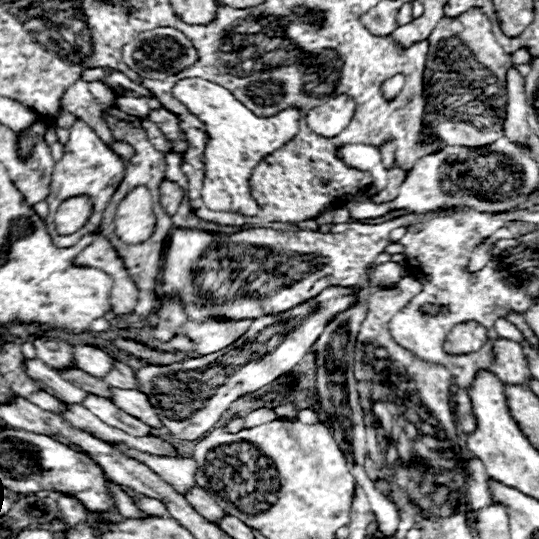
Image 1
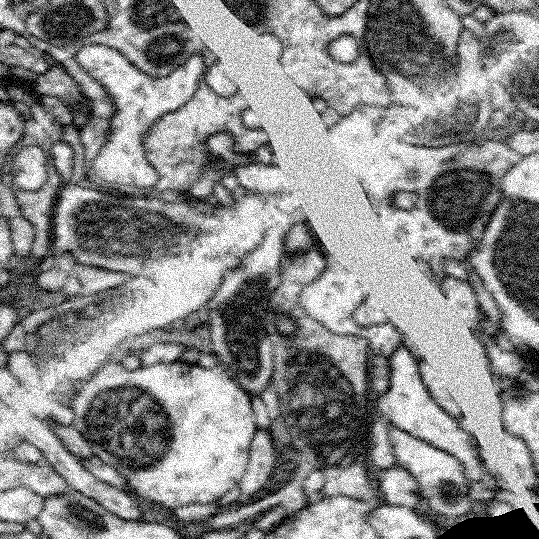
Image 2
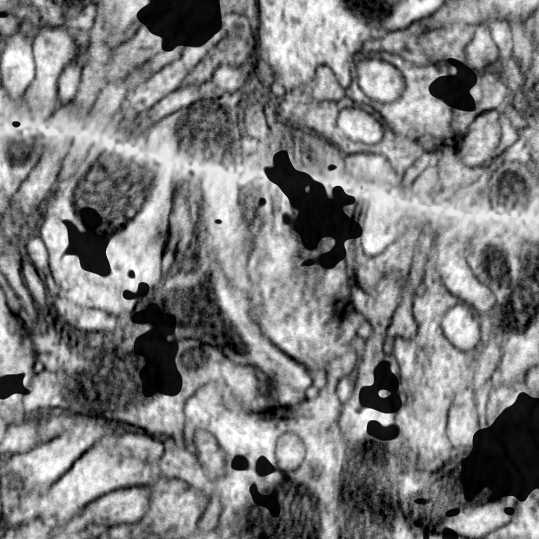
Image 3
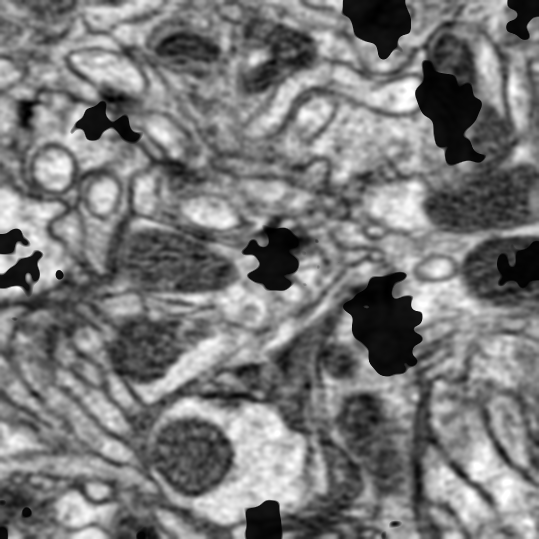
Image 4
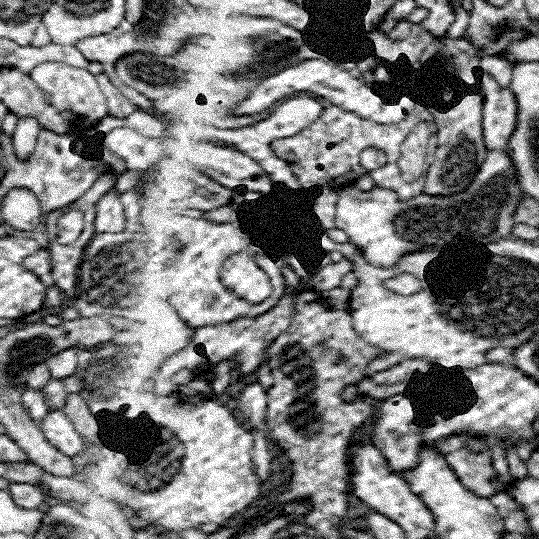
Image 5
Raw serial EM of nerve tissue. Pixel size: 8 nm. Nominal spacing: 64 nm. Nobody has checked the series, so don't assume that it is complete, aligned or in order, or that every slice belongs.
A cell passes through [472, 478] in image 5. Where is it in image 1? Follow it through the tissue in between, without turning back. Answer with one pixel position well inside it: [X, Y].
[526, 409]

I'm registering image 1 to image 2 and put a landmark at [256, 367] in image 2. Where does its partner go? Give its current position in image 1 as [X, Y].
[348, 411]

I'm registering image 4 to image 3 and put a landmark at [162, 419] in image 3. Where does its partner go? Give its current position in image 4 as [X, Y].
[404, 386]

